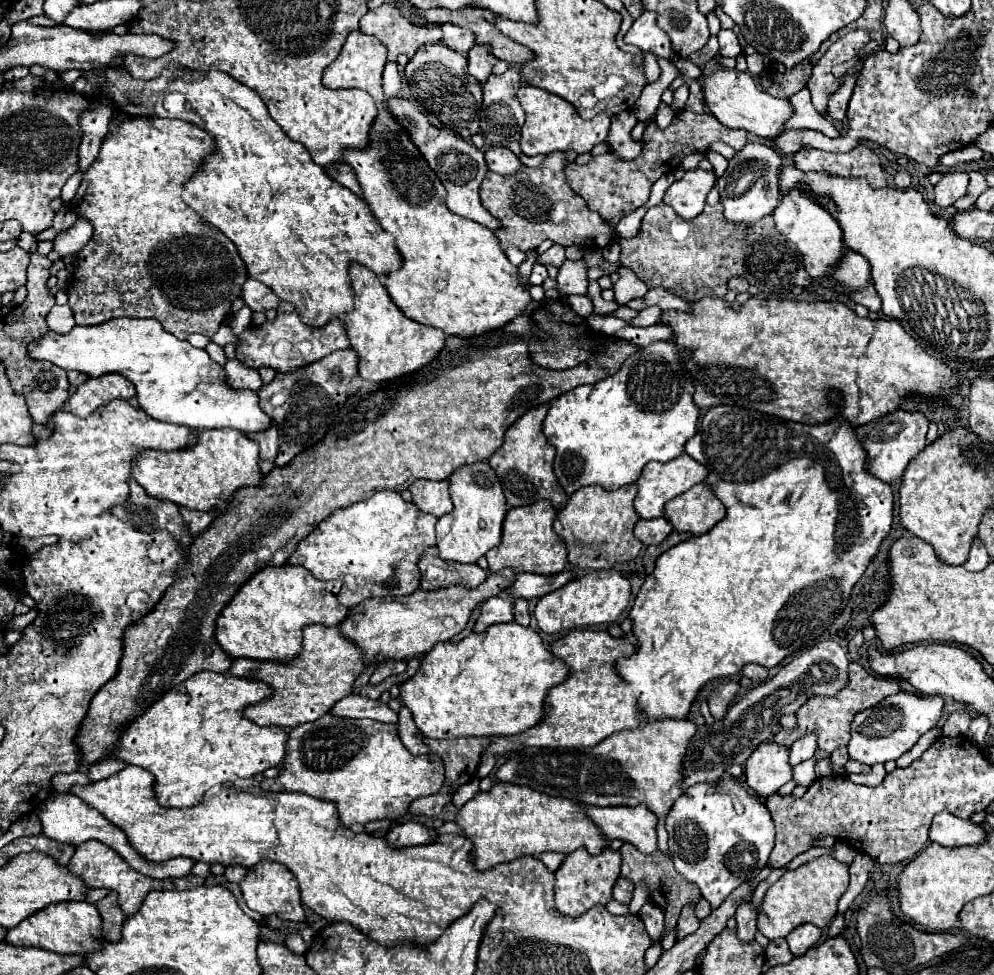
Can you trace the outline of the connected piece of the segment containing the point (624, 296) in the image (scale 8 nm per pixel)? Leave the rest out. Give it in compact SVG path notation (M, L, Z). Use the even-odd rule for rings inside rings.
M619 268L619 280L615 282L613 286L613 292L615 292L615 302L619 306L625 306L627 302L635 300L635 298L641 298L647 294L647 286L645 282L641 282L641 278L635 276L633 270L629 268Z

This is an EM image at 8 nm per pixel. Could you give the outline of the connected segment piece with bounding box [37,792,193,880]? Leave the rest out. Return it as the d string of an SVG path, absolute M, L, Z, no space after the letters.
M53 792L37 810L39 814L39 820L41 820L41 826L43 826L43 834L51 840L57 840L57 842L69 842L69 844L81 844L81 842L87 842L89 838L93 840L99 840L103 844L107 844L109 848L113 848L117 854L121 854L121 858L125 858L127 864L131 864L131 868L135 868L137 872L143 872L151 878L181 878L185 874L189 874L191 866L193 866L193 860L187 860L187 858L173 858L173 860L165 860L161 864L157 862L149 862L145 860L139 852L135 852L127 840L127 834L117 828L115 824L111 824L105 816L101 816L95 808L91 808L89 804L85 804L81 798L77 798L75 794L59 794L59 792Z

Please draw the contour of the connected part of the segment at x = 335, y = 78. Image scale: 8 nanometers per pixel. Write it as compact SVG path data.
M359 30L351 32L347 36L347 42L341 48L341 54L325 68L323 72L323 86L337 90L337 88L359 88L365 90L373 96L373 100L377 104L381 104L385 100L383 88L381 88L381 74L387 62L387 48L373 36L363 34Z

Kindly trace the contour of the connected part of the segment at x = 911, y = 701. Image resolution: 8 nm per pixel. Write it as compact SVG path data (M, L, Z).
M901 690L897 694L887 696L879 704L859 712L851 724L851 740L847 744L849 758L867 766L897 760L907 750L911 750L927 730L931 730L939 722L939 718L943 716L943 704L943 696L919 696Z

